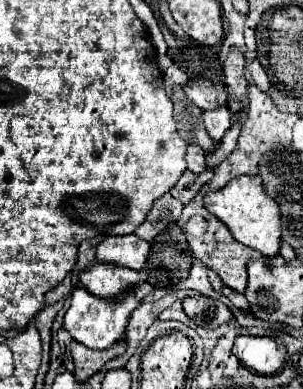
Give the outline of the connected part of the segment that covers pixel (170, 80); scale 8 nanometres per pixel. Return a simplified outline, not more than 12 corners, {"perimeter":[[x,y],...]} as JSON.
{"perimeter":[[171,65],[165,71],[165,89],[171,93],[173,85],[187,83],[179,67]]}

